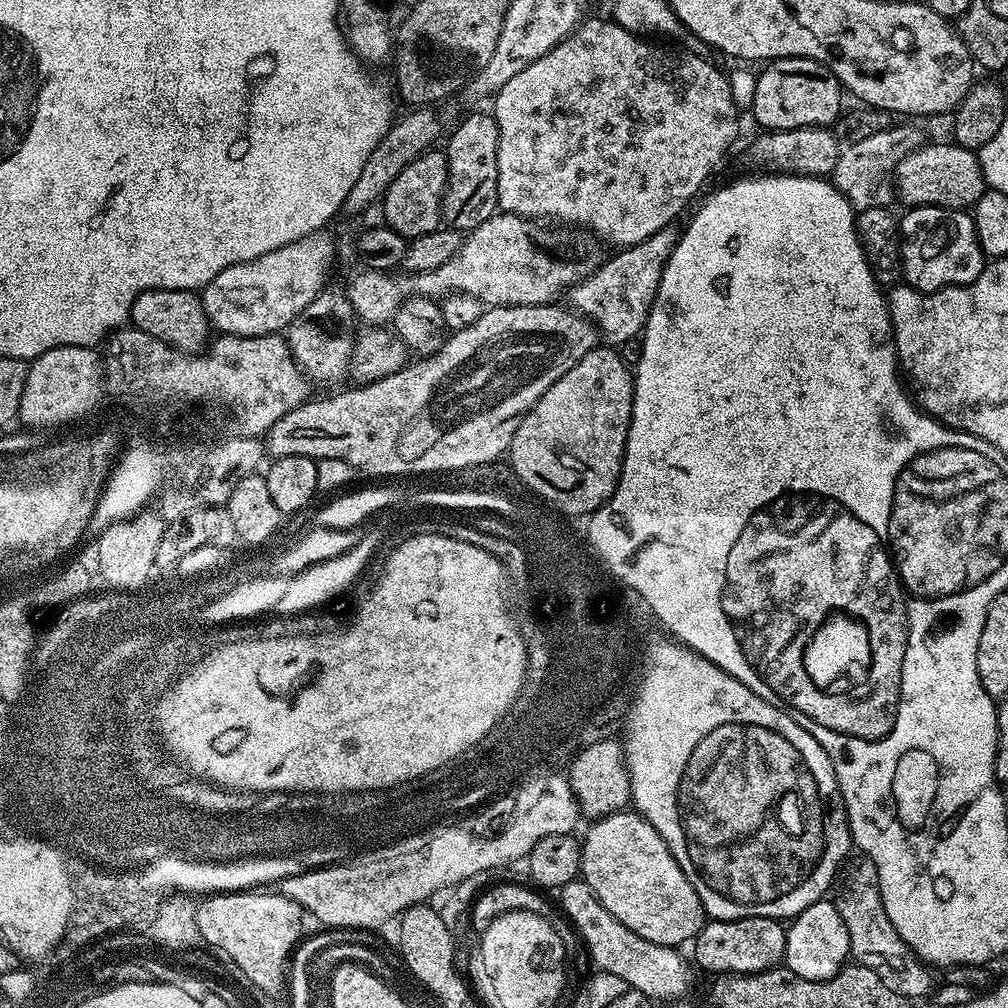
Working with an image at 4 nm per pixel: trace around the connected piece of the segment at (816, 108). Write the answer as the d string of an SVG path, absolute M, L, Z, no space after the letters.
M791 56L785 60L773 60L763 65L764 73L756 76L754 98L750 115L761 124L764 130L779 130L781 128L819 128L832 126L839 121L842 115L840 96L842 89L840 80L828 69L825 64L816 60L808 60L805 56Z

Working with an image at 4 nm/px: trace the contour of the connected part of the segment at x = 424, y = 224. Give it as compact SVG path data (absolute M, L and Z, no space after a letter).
M443 151L423 152L410 166L400 168L398 178L390 182L382 197L383 223L405 238L424 236L441 227L444 193L448 187L448 157Z

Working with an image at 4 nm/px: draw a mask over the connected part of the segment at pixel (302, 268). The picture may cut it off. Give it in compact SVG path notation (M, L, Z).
M327 231L312 232L309 236L298 238L270 254L260 255L258 258L246 263L236 263L234 266L222 270L204 289L200 297L204 316L209 325L219 333L230 336L256 337L270 336L281 333L287 329L290 322L314 302L319 292L325 291L324 278L336 255L336 246L333 237Z

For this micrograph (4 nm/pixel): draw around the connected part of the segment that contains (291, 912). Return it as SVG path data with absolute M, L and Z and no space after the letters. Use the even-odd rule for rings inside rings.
M268 890L227 891L223 894L205 895L201 899L204 901L196 908L194 921L200 929L204 942L216 940L217 946L224 948L225 954L228 955L227 959L238 965L242 974L253 976L257 984L270 990L270 994L279 997L284 988L284 967L290 964L290 957L302 940L300 931L304 928L306 913L298 902L279 896L272 890L264 891Z

